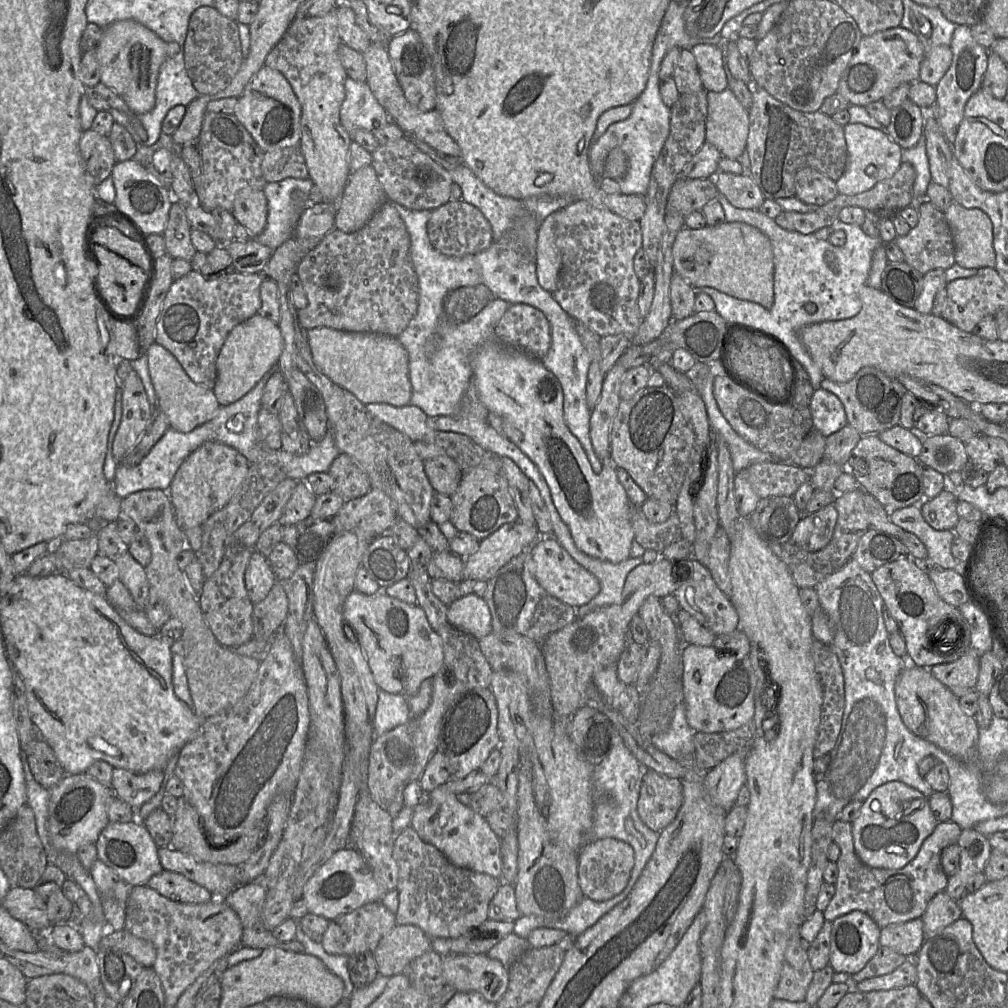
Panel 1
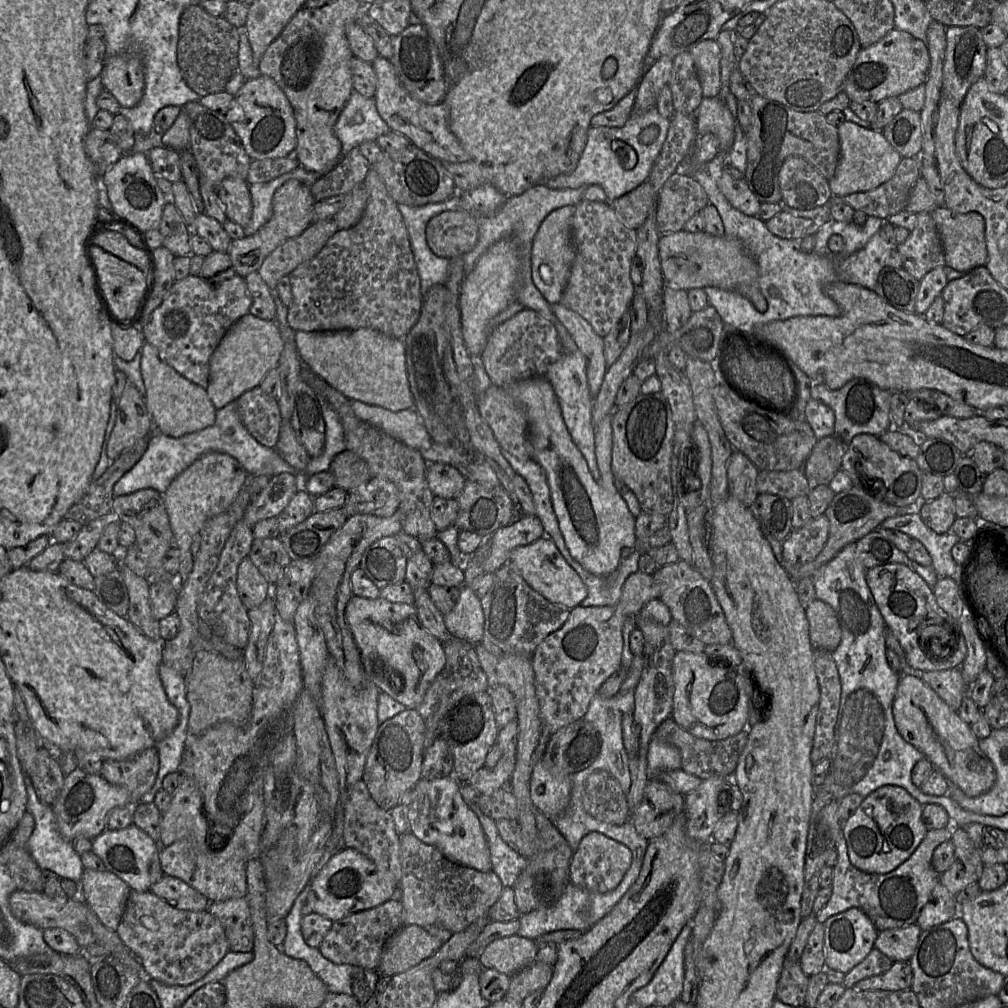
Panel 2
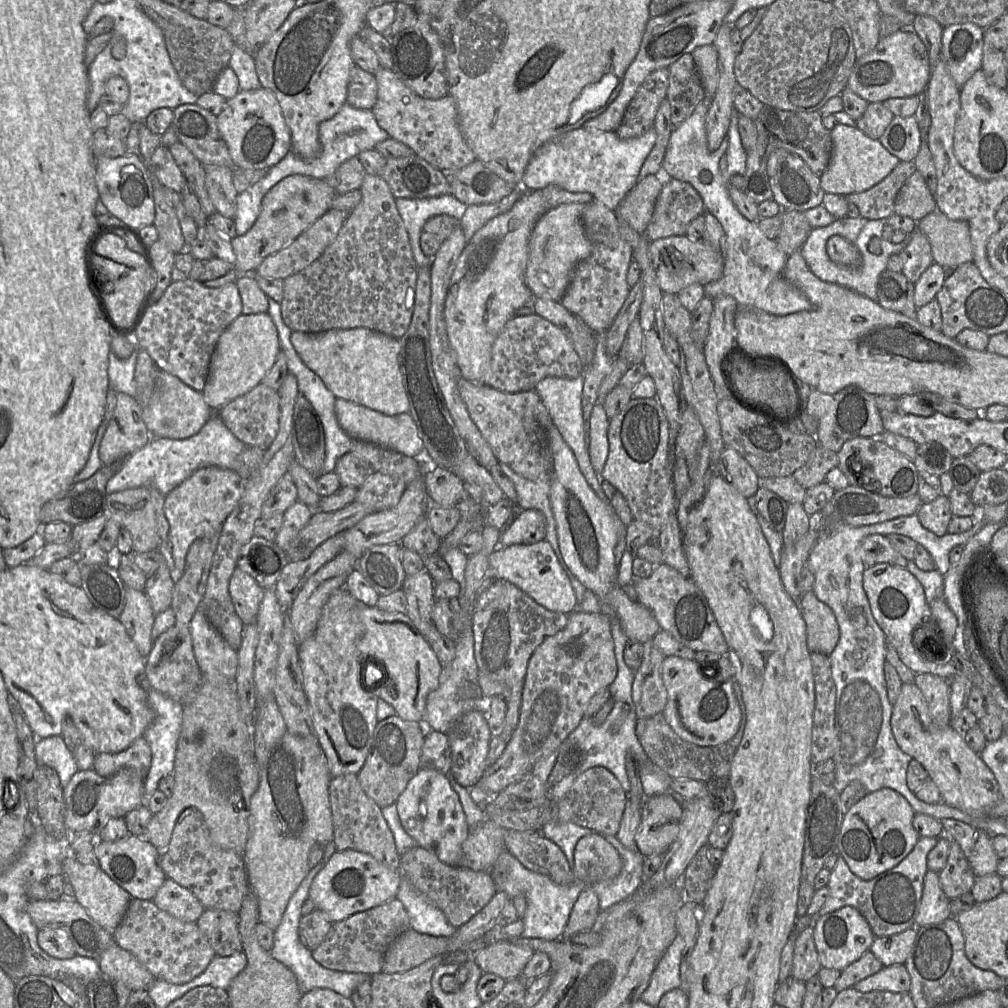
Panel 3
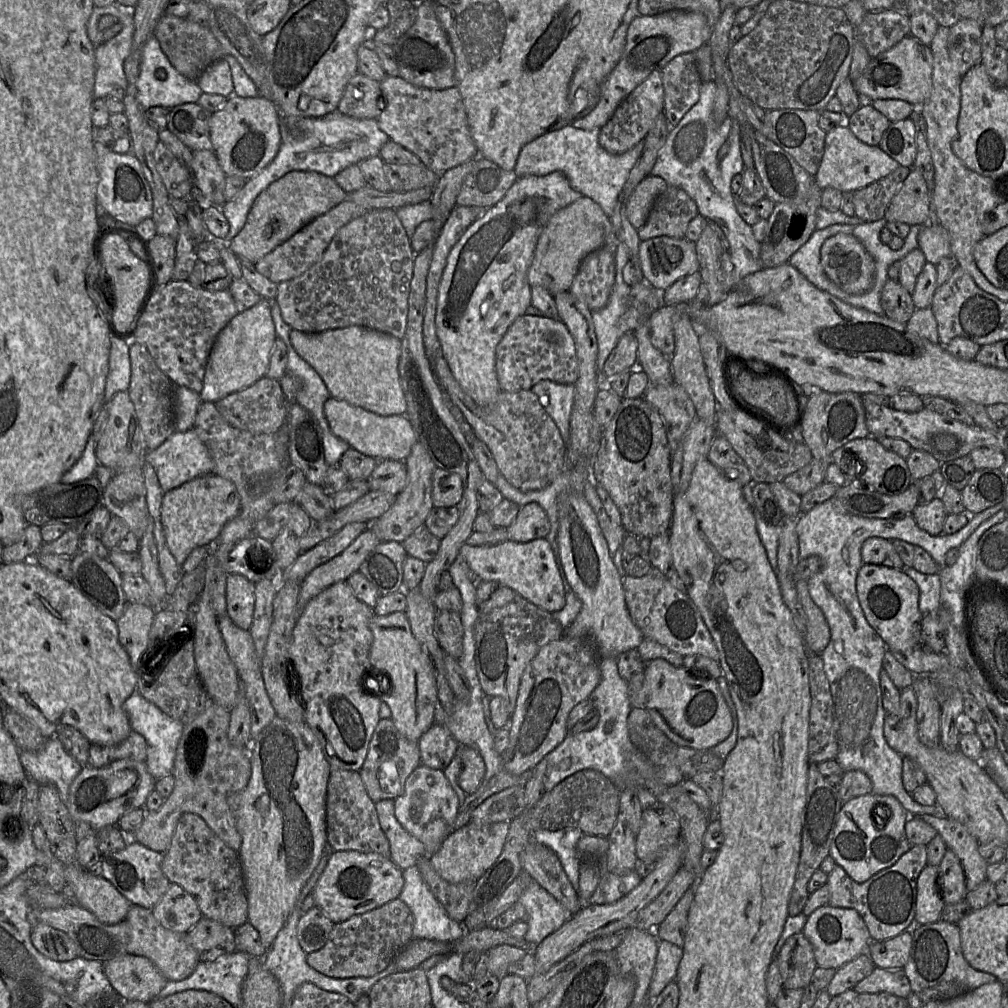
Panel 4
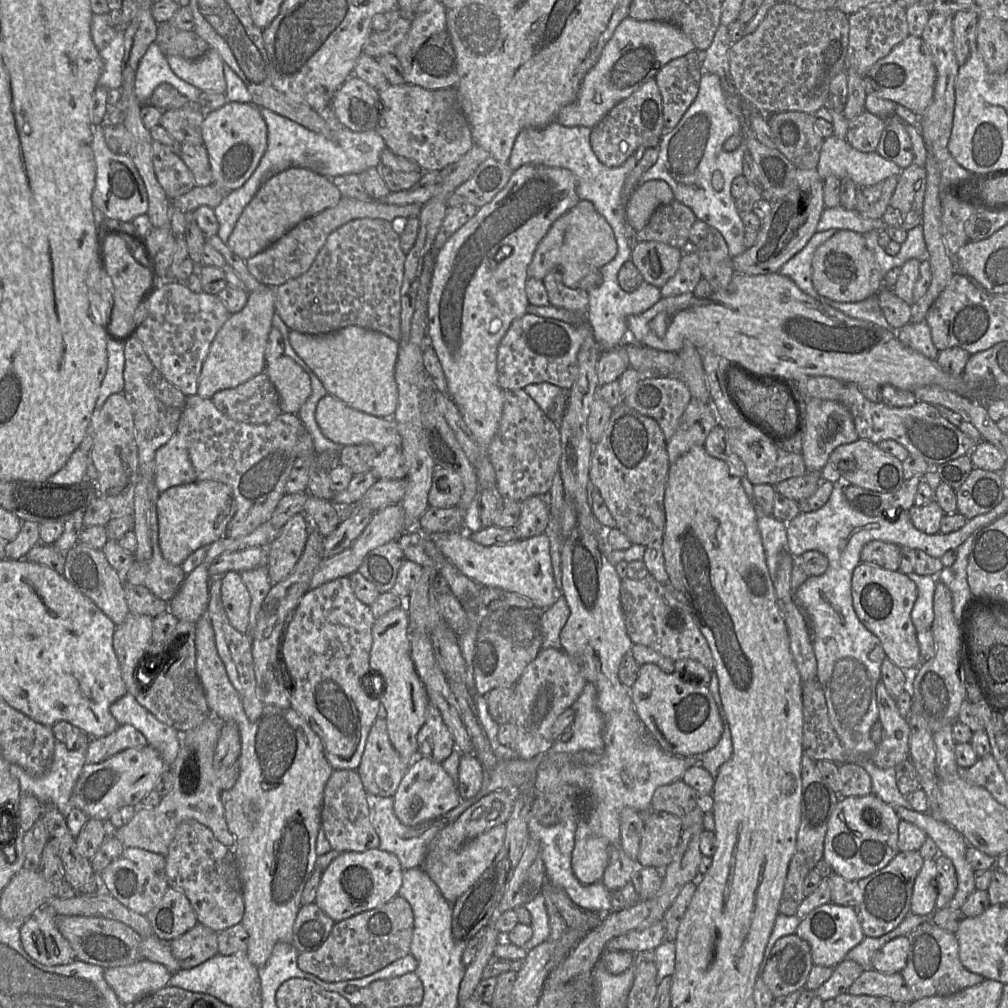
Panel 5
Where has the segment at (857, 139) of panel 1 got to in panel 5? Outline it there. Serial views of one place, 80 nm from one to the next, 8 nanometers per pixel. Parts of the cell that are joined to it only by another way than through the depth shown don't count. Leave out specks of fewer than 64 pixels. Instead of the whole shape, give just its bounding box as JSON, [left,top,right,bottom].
[817,135,902,188]

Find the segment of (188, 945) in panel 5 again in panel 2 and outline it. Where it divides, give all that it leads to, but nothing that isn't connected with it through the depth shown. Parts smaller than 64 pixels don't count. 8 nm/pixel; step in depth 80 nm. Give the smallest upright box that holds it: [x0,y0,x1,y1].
[207,897,255,953]

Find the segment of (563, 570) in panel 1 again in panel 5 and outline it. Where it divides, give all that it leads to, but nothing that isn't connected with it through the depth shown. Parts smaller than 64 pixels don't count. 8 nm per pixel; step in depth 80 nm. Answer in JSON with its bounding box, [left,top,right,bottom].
[428,530,562,610]

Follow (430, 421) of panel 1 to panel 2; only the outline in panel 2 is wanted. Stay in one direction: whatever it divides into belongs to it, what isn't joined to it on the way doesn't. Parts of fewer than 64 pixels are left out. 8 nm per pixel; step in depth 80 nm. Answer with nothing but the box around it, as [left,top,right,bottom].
[350,400,432,450]

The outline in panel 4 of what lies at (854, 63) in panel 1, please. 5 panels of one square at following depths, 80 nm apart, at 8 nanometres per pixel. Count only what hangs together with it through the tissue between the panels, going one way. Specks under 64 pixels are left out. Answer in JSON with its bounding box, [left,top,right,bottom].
[853,34,933,106]

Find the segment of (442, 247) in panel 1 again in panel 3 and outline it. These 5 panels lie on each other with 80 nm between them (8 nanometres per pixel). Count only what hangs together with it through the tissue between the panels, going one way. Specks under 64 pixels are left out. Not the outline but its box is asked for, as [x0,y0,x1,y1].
[420,214,459,258]

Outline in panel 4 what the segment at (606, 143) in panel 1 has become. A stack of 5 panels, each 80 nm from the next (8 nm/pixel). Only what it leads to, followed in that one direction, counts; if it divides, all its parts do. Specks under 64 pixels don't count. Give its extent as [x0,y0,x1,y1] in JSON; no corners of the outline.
[513,125,644,218]

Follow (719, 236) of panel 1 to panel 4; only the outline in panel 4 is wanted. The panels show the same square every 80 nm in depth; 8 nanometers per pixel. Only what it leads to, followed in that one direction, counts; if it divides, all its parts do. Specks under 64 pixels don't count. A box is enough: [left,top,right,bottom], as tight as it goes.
[639,236,700,292]

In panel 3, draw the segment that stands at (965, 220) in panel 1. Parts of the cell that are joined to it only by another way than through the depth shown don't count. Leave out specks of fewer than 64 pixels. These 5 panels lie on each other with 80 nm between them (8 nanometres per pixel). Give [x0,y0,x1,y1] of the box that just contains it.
[917,209,973,269]

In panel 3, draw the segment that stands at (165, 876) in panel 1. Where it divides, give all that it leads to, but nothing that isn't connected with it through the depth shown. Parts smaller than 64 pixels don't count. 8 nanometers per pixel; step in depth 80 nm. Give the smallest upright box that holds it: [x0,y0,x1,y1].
[153,878,205,922]

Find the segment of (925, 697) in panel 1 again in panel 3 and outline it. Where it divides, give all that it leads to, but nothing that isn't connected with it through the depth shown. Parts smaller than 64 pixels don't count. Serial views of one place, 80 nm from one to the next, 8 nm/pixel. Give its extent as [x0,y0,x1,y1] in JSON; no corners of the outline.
[891,683,1000,818]

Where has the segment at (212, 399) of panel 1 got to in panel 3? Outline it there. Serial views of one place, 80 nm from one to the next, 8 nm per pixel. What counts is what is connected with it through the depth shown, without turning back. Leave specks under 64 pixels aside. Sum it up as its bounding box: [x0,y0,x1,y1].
[142,370,214,439]

